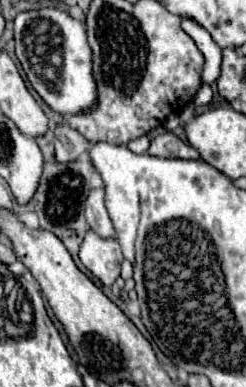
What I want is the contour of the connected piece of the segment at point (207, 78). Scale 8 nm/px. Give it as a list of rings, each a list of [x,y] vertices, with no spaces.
[[[184,18],[182,20],[182,28],[184,32],[196,42],[198,50],[204,56],[204,70],[202,70],[202,82],[204,84],[212,84],[218,80],[220,76],[220,64],[222,64],[222,50],[220,46],[212,40],[212,36],[200,28],[200,24],[196,24],[194,20]]]

